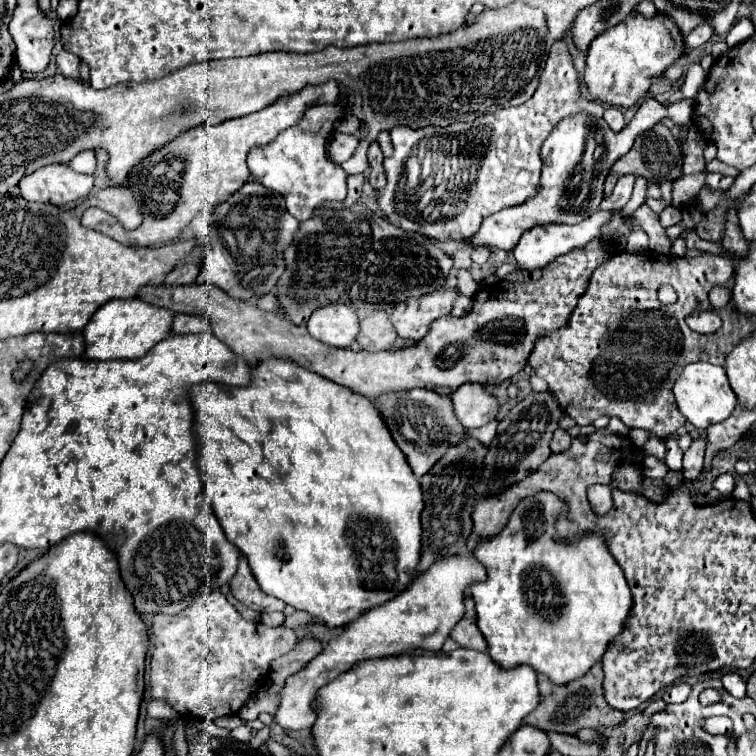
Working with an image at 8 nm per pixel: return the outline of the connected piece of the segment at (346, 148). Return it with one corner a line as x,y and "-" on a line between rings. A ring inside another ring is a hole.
336,132
336,134
332,134
330,144
328,144
328,156
332,162
342,164
344,160
348,160
352,156
356,146
358,146
358,136

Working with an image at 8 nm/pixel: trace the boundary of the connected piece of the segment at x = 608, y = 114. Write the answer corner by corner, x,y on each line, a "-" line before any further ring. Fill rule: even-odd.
606,108
604,110
604,120
606,120
606,124
614,130
614,132
620,132
626,124
624,124
624,116
622,116
622,112
618,110
618,108

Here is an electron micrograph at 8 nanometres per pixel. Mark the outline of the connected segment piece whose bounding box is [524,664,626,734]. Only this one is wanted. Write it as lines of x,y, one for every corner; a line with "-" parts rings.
596,664
596,668
592,668
592,672
584,676
584,680
576,680
568,684
568,688
556,688
556,684
552,684
546,676
538,676
540,704
524,718
524,724
536,726
544,732
564,732
564,734
572,734
580,728
600,728
620,724
620,720
624,720
626,714
608,706
608,702
602,696
602,680
604,672
600,664

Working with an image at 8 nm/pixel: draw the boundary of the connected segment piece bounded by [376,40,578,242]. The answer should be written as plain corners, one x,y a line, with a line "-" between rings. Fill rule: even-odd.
558,40
552,44
536,94
522,106
496,110
478,116
474,122
452,124
448,128
394,128
390,132
394,152
390,158
384,158
386,186
376,192
384,218
408,232
460,242
470,240
490,214
534,196
542,170
540,148
552,128
576,108
576,86
570,78
578,76
562,66
574,66
574,62
564,40
-
412,154
422,162
422,170
418,186
406,192
402,180
406,160

